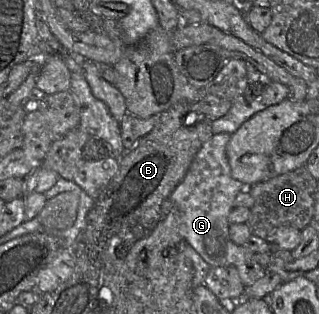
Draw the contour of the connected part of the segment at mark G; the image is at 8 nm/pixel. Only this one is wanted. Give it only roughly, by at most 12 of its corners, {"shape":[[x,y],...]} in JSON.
{"shape":[[212,135],[170,196],[179,234],[211,267],[256,261],[229,237],[244,188],[231,176],[231,135]]}

